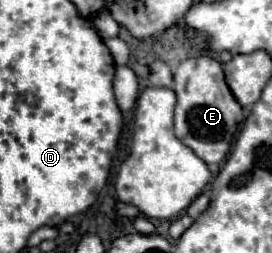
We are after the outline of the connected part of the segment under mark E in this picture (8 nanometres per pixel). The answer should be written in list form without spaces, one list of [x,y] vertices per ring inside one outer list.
[[[210,55],[182,61],[174,71],[174,91],[178,95],[178,103],[174,109],[176,137],[208,165],[222,163],[230,149],[230,141],[244,121],[244,111],[238,101],[234,101],[234,95],[226,85],[222,65]]]

